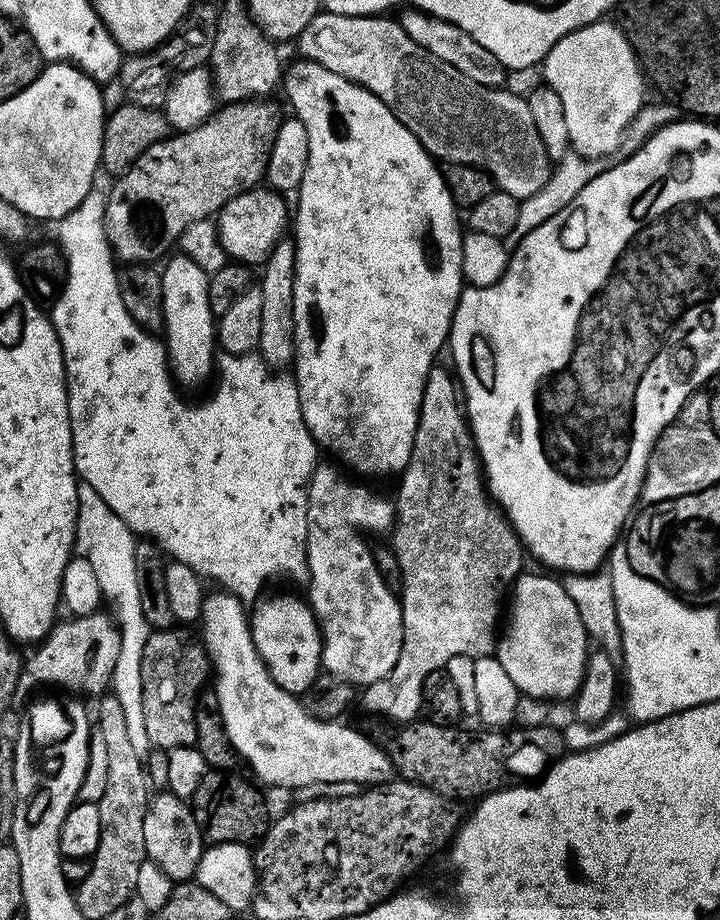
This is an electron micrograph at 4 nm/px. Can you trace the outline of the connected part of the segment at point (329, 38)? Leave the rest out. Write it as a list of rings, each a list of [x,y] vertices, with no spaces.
[[[321,10],[298,37],[299,55],[373,92],[415,134],[428,155],[437,161],[483,168],[499,191],[509,192],[519,201],[538,195],[552,176],[554,160],[544,151],[527,99],[507,92],[504,86],[487,88],[485,84],[474,82],[474,78],[468,78],[462,70],[450,66],[450,62],[442,62],[442,58],[436,58],[430,50],[422,50],[422,46],[406,34],[399,19],[388,18],[384,14],[343,16]]]

